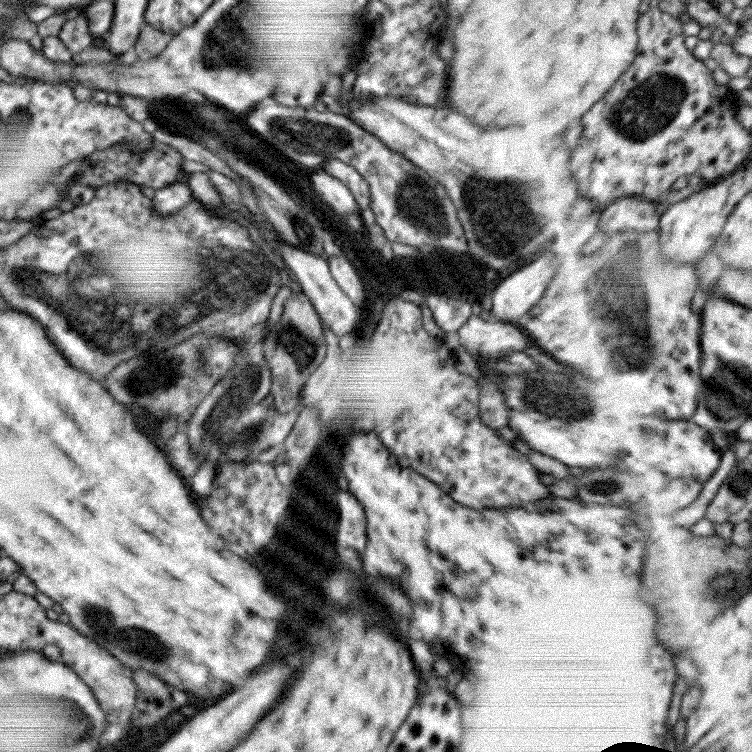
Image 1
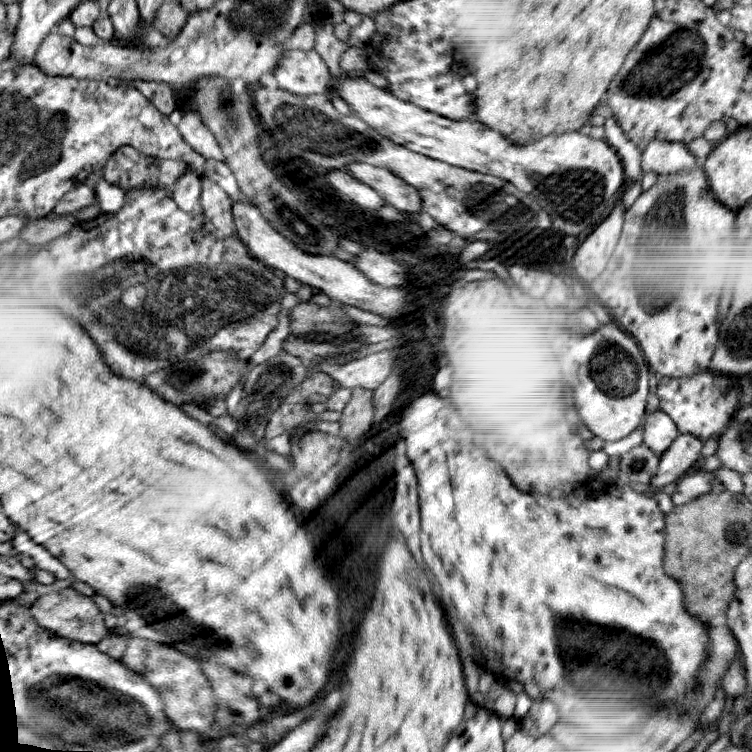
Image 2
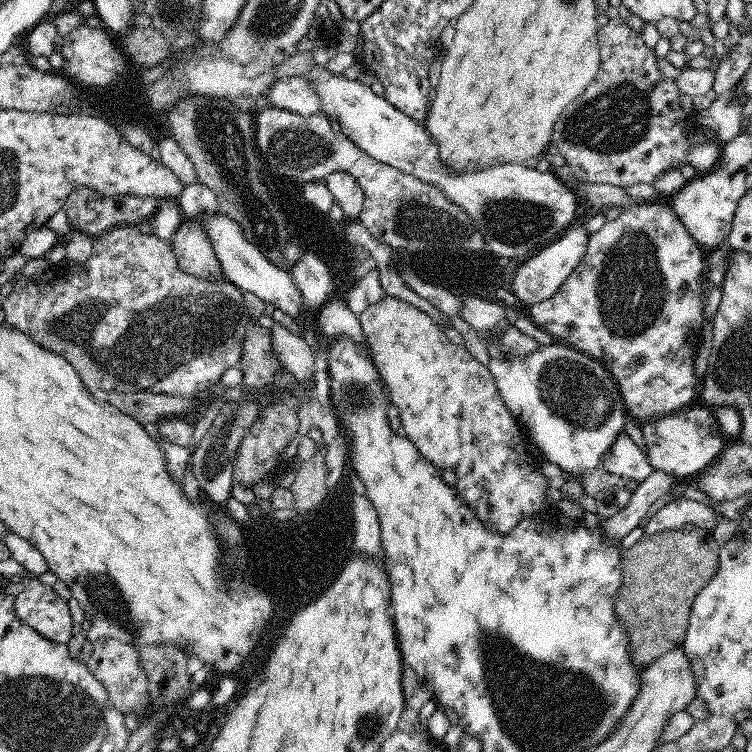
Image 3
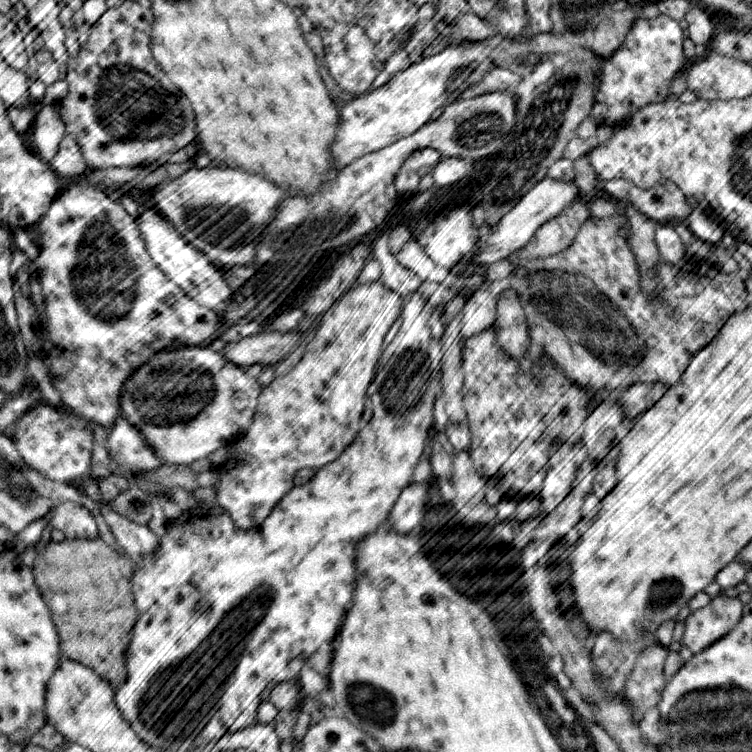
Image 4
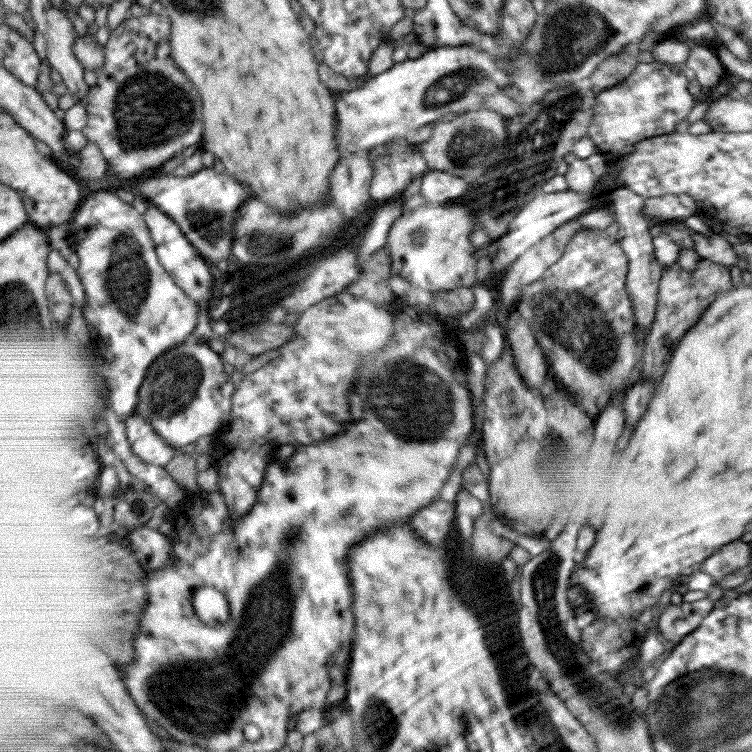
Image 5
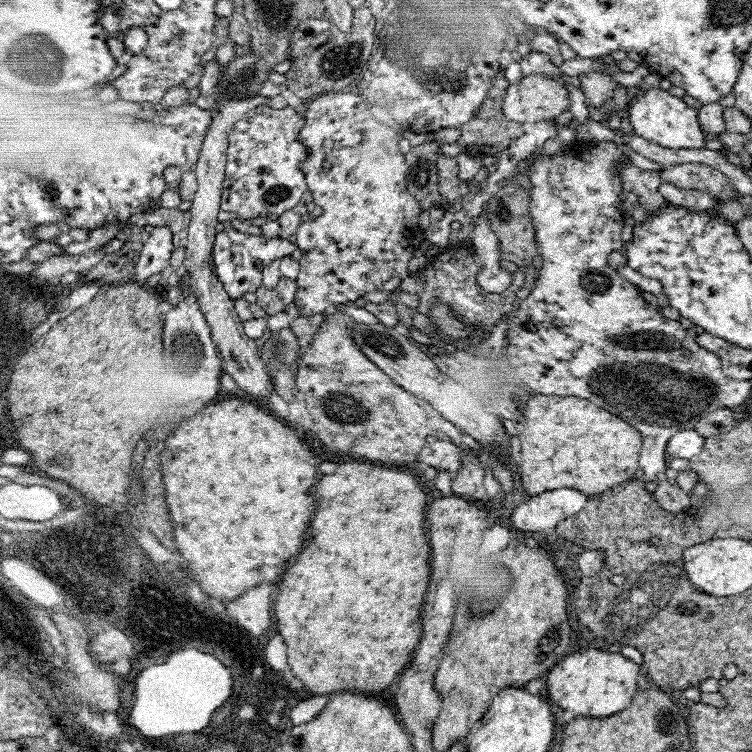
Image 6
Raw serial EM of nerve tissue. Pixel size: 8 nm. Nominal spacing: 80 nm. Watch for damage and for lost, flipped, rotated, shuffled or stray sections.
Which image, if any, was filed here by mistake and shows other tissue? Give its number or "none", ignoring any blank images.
6

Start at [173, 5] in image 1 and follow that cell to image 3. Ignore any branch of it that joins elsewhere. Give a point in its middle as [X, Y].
[222, 9]

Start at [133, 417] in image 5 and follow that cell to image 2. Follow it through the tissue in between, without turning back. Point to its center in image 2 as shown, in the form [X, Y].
[658, 431]

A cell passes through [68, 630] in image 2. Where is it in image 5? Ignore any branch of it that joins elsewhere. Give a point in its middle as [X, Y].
[682, 617]

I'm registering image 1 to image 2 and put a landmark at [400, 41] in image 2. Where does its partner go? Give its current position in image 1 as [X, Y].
[378, 26]

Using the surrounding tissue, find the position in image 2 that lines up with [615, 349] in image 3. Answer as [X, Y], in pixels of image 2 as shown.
[642, 319]

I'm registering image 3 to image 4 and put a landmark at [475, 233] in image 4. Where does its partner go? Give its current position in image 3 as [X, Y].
[280, 268]

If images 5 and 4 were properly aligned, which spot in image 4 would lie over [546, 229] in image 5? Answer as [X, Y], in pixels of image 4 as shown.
[555, 216]

